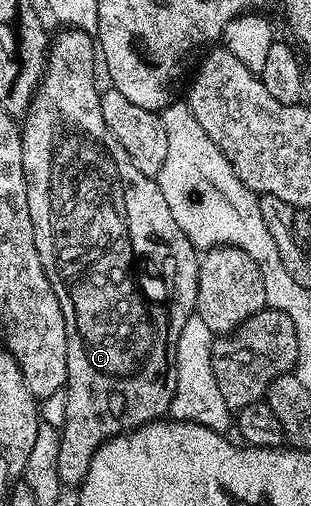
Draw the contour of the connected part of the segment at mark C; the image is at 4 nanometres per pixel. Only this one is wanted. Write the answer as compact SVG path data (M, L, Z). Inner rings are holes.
M64 27L61 33L51 38L48 47L48 64L44 66L44 77L28 113L22 118L20 138L22 139L22 167L26 179L26 199L30 207L30 223L34 227L34 247L38 247L38 259L42 259L46 279L50 279L50 287L62 307L62 315L66 319L66 367L68 368L68 383L66 394L68 402L64 405L64 425L60 434L60 480L65 486L79 486L84 480L90 461L104 442L118 436L119 433L129 433L140 425L148 425L151 421L159 421L172 408L174 391L176 390L176 348L182 335L182 327L186 327L186 319L196 312L198 299L198 250L185 237L182 227L174 223L174 215L170 215L170 207L166 207L166 198L160 190L159 180L142 175L134 165L134 159L114 139L114 131L106 127L106 119L102 117L101 86L96 86L96 65L98 69L98 45L93 34L82 29Z

